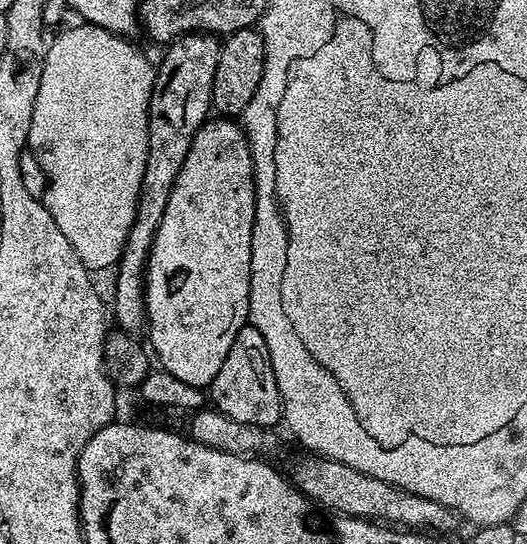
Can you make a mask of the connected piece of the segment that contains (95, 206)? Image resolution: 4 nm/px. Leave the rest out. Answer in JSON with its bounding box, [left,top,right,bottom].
[28,24,155,272]

